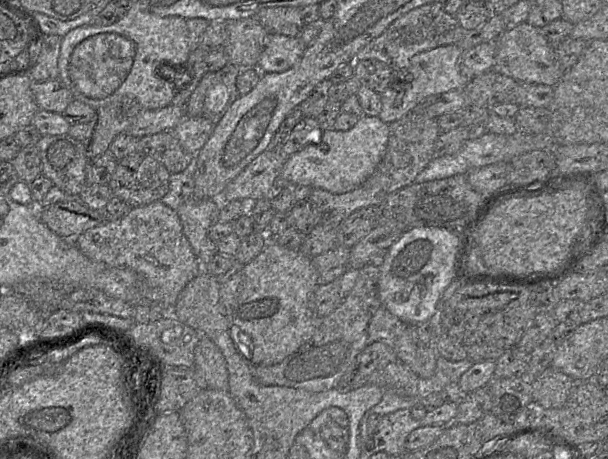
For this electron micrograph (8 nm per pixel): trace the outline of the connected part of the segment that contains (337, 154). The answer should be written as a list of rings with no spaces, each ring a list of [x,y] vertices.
[[[362,115],[347,131],[323,128],[319,137],[286,158],[277,190],[294,185],[308,185],[334,194],[343,194],[360,186],[375,170],[383,158],[389,135],[389,124],[378,116]]]

